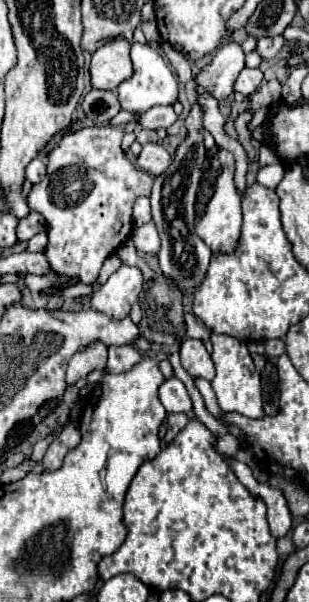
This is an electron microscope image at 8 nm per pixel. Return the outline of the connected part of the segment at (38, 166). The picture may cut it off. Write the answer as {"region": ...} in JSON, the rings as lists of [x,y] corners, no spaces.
{"region":[[[35,157],[29,165],[27,165],[27,181],[29,183],[39,183],[41,179],[45,177],[45,161],[43,159],[39,159],[39,157]]]}

